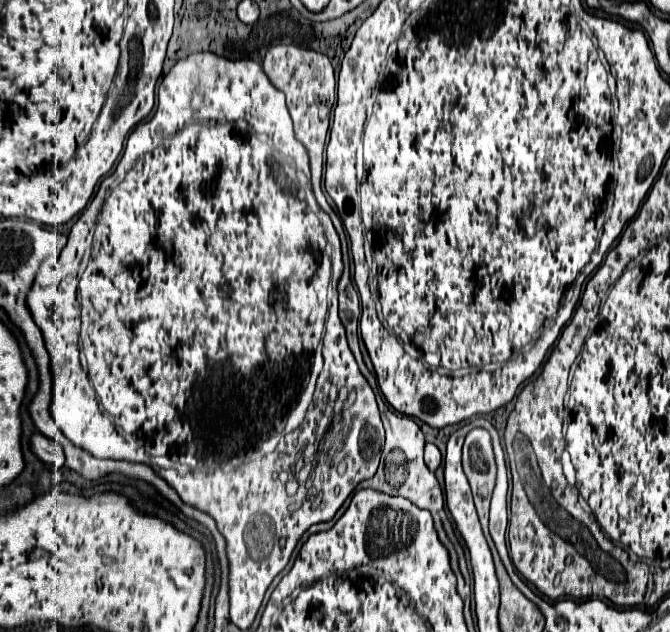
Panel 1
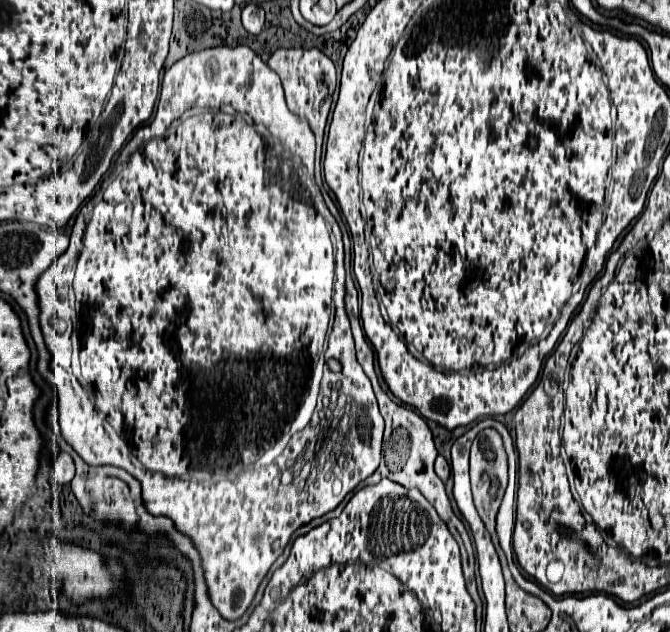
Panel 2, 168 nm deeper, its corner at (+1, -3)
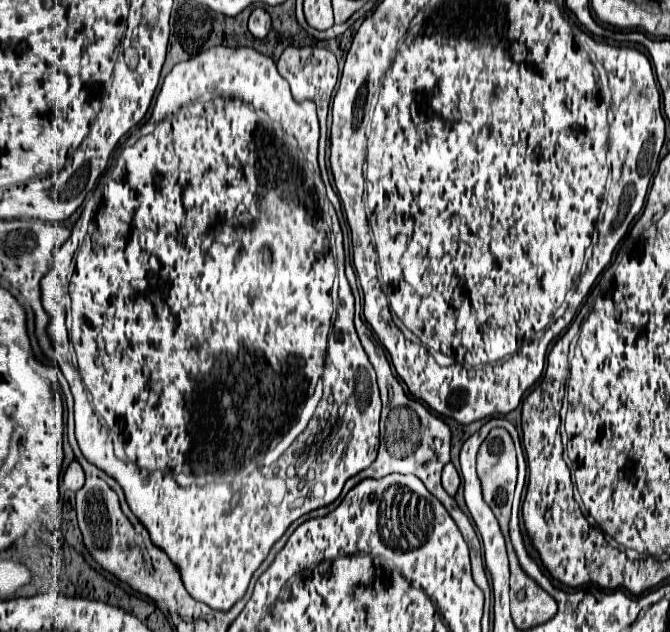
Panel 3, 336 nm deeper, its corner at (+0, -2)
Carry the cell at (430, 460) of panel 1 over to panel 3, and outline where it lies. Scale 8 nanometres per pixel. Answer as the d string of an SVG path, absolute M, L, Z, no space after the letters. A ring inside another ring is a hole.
M446 464L446 466L444 466L442 486L444 486L444 490L446 490L450 496L454 496L456 490L458 490L458 486L460 486L460 476L458 476L458 472L456 472L456 468L454 468L452 464Z

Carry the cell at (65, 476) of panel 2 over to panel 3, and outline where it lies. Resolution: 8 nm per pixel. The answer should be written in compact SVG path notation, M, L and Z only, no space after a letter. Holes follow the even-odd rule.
M76 460L68 466L68 470L64 474L64 480L62 480L62 486L66 490L72 490L72 492L76 492L76 490L80 490L84 486L84 470Z

